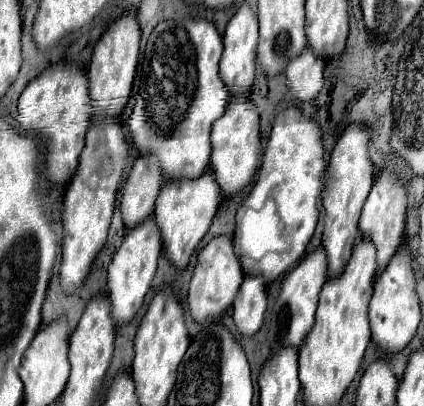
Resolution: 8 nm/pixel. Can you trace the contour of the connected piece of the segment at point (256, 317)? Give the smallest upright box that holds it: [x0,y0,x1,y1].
[233,275,267,335]

